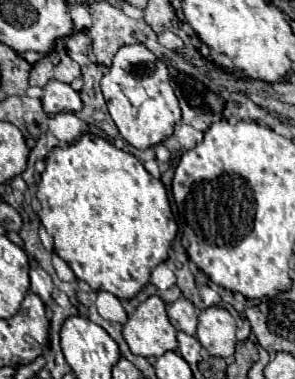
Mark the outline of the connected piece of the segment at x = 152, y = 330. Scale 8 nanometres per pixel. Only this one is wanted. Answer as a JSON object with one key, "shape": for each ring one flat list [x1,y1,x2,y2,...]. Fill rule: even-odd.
{"shape":[[153,295,143,301,123,325,123,339,133,355,161,357,177,349,175,327,169,323,165,303]]}

